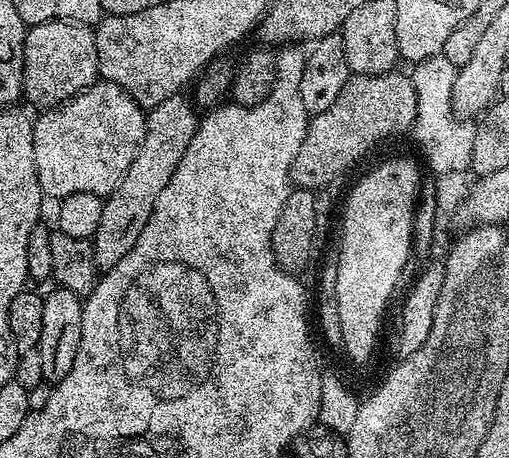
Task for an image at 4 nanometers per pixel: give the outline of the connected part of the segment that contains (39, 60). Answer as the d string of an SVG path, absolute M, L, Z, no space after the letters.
M46 21L28 28L23 44L23 91L22 96L28 97L39 107L54 107L70 101L77 94L100 80L99 64L97 63L97 39L95 29L90 25L79 25L75 21Z

